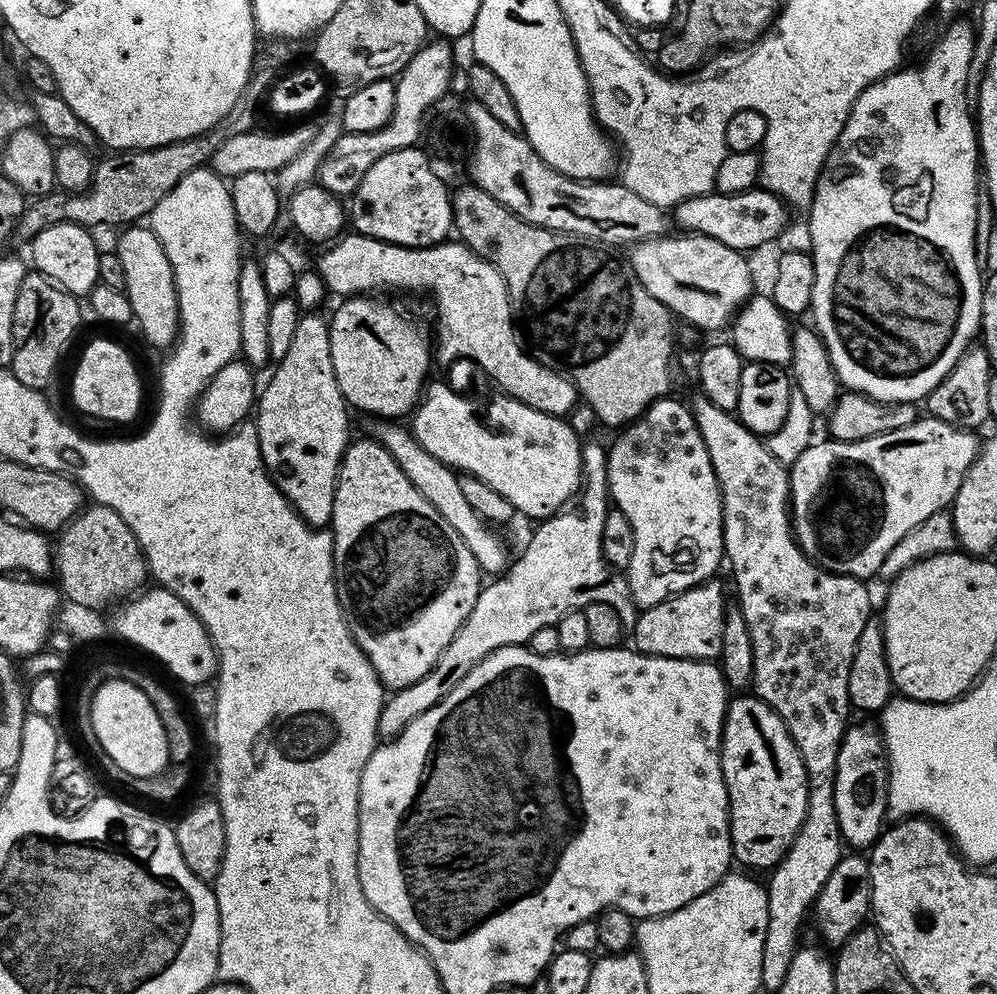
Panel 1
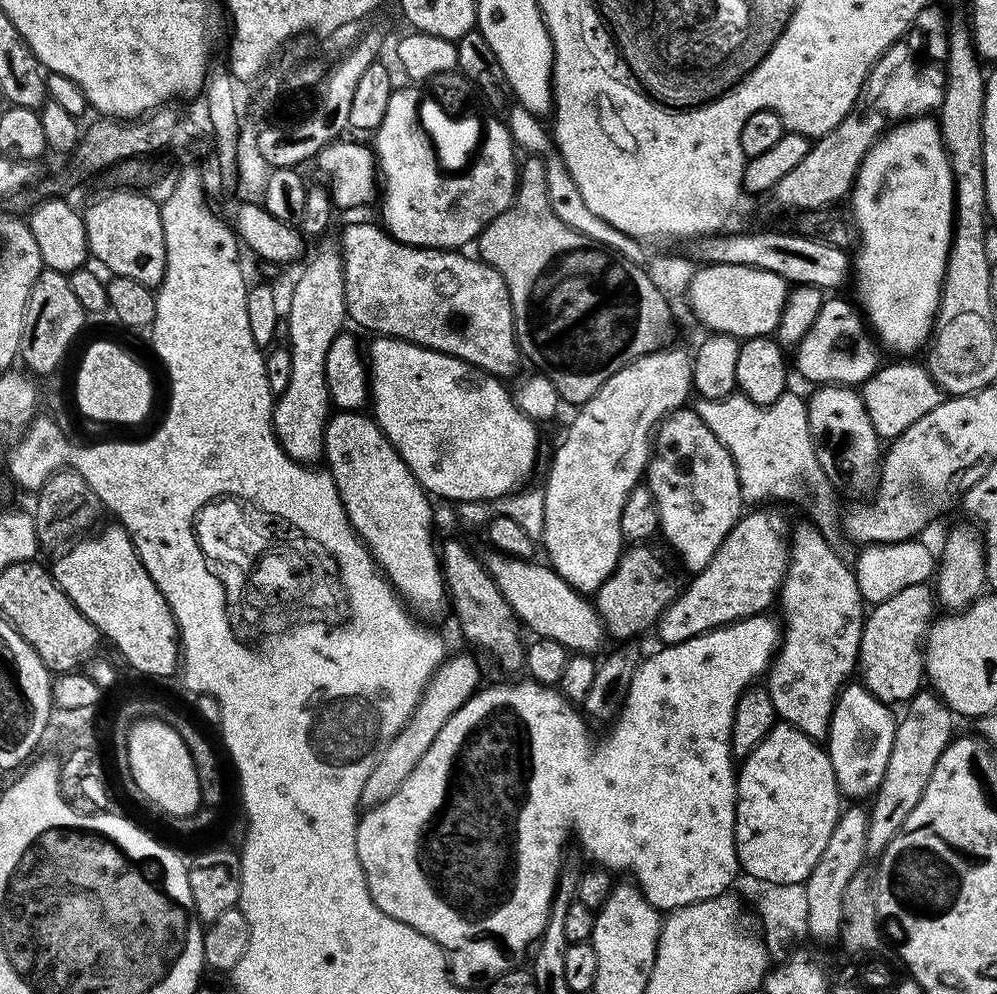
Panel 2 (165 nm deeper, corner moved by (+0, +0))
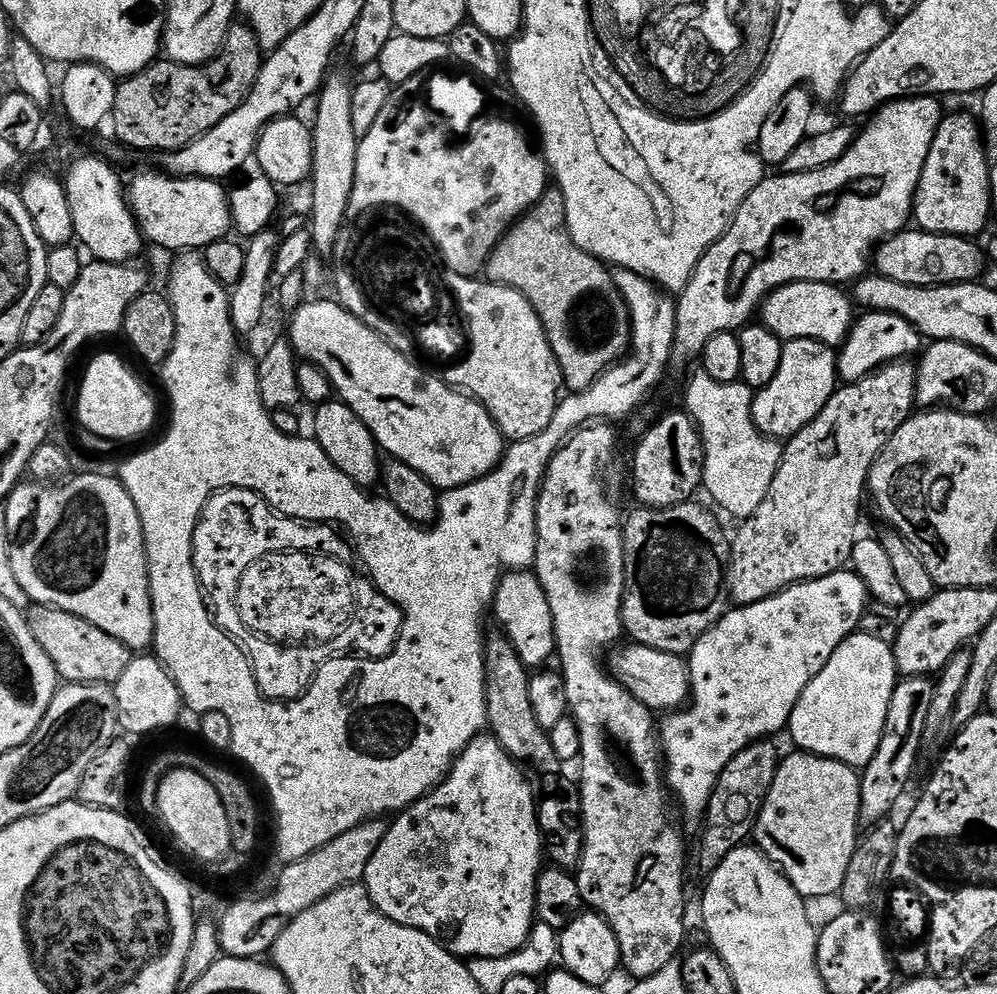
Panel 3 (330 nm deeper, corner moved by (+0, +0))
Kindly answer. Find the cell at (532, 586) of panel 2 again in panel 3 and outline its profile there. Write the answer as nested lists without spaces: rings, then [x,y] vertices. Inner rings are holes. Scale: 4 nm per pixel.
[[[621,643],[607,653],[609,656],[608,660],[606,656],[606,668],[611,676],[649,710],[675,710],[681,707],[690,695],[685,657],[666,650],[654,650],[654,646],[627,643]]]

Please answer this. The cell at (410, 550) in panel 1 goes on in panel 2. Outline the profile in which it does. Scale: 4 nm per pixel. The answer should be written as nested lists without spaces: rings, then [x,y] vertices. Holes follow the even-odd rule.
[[[340,410],[329,415],[328,424],[324,427],[323,454],[323,459],[328,460],[327,471],[332,473],[353,532],[368,547],[377,569],[392,585],[397,597],[417,617],[436,616],[446,608],[446,589],[444,576],[440,572],[438,548],[435,543],[432,545],[433,501],[429,493],[416,481],[404,459],[397,454],[396,447],[384,437],[384,431],[380,429],[379,424],[371,415],[363,416],[364,414],[360,410]]]

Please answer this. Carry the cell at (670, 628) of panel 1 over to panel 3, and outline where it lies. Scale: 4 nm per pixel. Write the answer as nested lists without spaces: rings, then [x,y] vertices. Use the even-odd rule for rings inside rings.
[[[907,359],[893,360],[891,364],[884,364],[881,368],[869,371],[869,376],[864,376],[861,380],[853,378],[841,383],[836,391],[830,394],[826,406],[822,406],[822,410],[818,410],[818,414],[814,414],[814,418],[810,418],[810,422],[806,422],[806,426],[802,426],[793,436],[787,437],[783,441],[778,470],[774,470],[774,478],[770,482],[770,490],[766,494],[766,498],[762,498],[762,502],[758,502],[754,514],[745,516],[739,521],[740,529],[736,533],[733,531],[730,536],[730,547],[726,561],[726,592],[731,599],[732,596],[736,599],[733,601],[737,605],[758,602],[762,598],[781,592],[783,588],[789,588],[790,585],[797,584],[800,580],[813,580],[816,576],[825,576],[831,572],[841,571],[851,561],[852,547],[858,539],[856,523],[860,520],[860,499],[865,499],[866,496],[870,466],[882,450],[884,443],[890,438],[890,434],[894,434],[894,430],[909,416],[914,408],[912,391],[916,381],[916,370],[911,363],[908,363]]]

